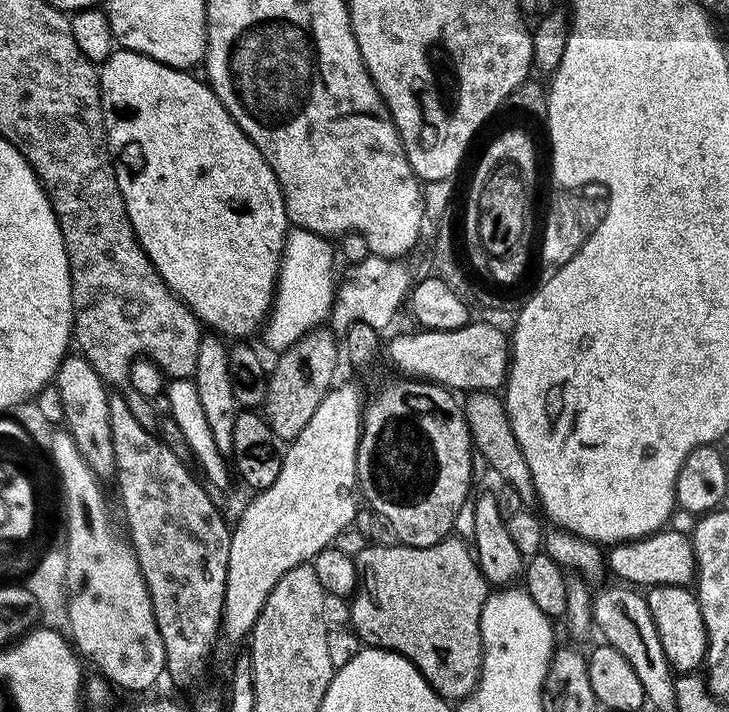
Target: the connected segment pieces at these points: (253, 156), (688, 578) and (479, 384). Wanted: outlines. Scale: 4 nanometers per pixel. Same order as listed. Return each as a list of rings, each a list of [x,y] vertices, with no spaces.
[[[127,50],[113,51],[112,55],[99,65],[100,101],[104,111],[104,133],[108,135],[108,150],[112,158],[112,169],[118,182],[118,190],[124,199],[126,214],[130,218],[130,226],[134,226],[136,241],[140,249],[150,258],[150,262],[158,270],[158,274],[166,282],[170,291],[200,319],[201,325],[208,324],[213,333],[221,337],[252,338],[256,331],[261,331],[262,325],[269,318],[273,307],[273,296],[276,295],[277,280],[280,274],[280,262],[283,258],[284,244],[290,233],[290,221],[286,214],[284,195],[280,189],[274,170],[262,158],[258,146],[250,142],[250,138],[234,122],[234,118],[222,106],[215,92],[203,79],[200,80],[191,71],[182,68],[171,68],[149,56]]]
[[[661,530],[640,540],[625,540],[611,545],[606,552],[606,568],[611,575],[613,572],[617,576],[617,581],[628,586],[691,585],[696,578],[692,537],[686,533]]]
[[[469,322],[460,329],[417,331],[404,332],[388,344],[388,360],[400,371],[397,373],[432,381],[460,394],[503,389],[510,363],[509,333],[477,322]]]

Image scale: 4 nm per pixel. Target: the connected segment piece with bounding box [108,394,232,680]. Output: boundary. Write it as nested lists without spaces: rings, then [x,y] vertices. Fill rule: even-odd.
[[[109,395],[108,405],[110,406],[110,434],[114,442],[114,454],[116,455],[114,481],[116,480],[117,486],[120,487],[120,500],[124,503],[124,520],[128,523],[126,536],[131,543],[132,549],[136,552],[138,566],[142,570],[142,578],[146,578],[146,586],[150,590],[150,602],[154,606],[154,618],[158,622],[158,634],[162,634],[162,646],[166,654],[166,672],[169,677],[172,675],[176,680],[192,680],[195,676],[200,676],[207,670],[208,655],[211,654],[212,647],[216,644],[216,636],[218,640],[222,632],[224,595],[226,594],[226,566],[230,562],[232,528],[230,524],[224,521],[223,514],[216,509],[216,504],[212,501],[213,493],[203,483],[200,485],[192,477],[191,470],[187,468],[189,465],[185,461],[179,460],[177,455],[163,443],[156,432],[147,432],[138,424],[137,419],[134,418],[133,411],[126,406],[123,395]]]

